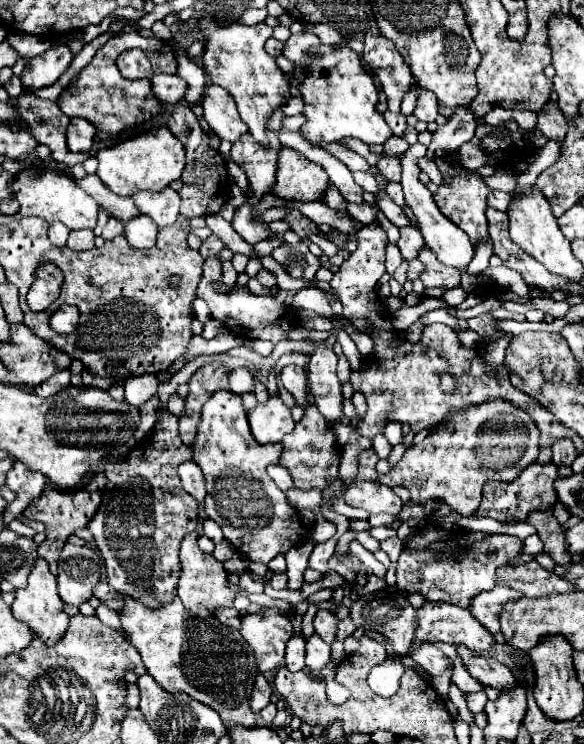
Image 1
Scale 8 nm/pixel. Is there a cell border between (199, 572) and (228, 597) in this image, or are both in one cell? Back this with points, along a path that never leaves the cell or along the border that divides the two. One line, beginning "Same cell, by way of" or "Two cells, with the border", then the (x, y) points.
Same cell, by way of (212, 586)

